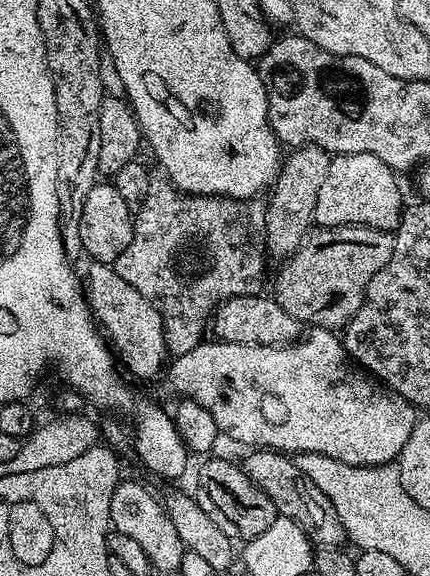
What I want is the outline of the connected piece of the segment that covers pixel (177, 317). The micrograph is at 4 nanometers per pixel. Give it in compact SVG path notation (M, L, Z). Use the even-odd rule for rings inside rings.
M168 180L154 181L147 200L135 212L131 244L111 263L113 269L131 284L159 312L165 329L165 348L173 358L191 352L206 341L211 319L220 303L235 296L256 294L265 278L265 211L266 203L248 198L227 198L215 194L185 194L182 196Z

